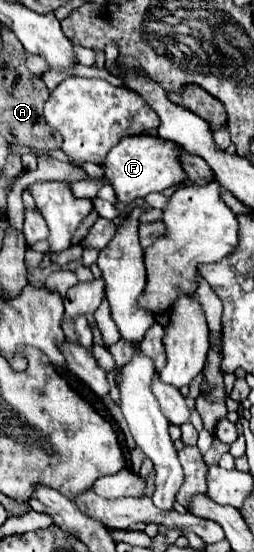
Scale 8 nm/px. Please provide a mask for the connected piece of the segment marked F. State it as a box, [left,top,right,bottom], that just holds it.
[105,134,187,204]

